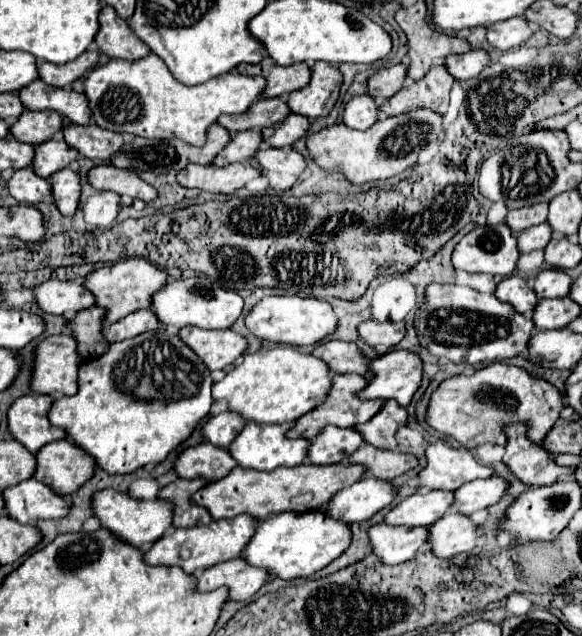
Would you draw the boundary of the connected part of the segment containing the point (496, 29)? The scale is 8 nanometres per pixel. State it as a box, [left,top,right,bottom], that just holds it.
[487,17,533,51]

